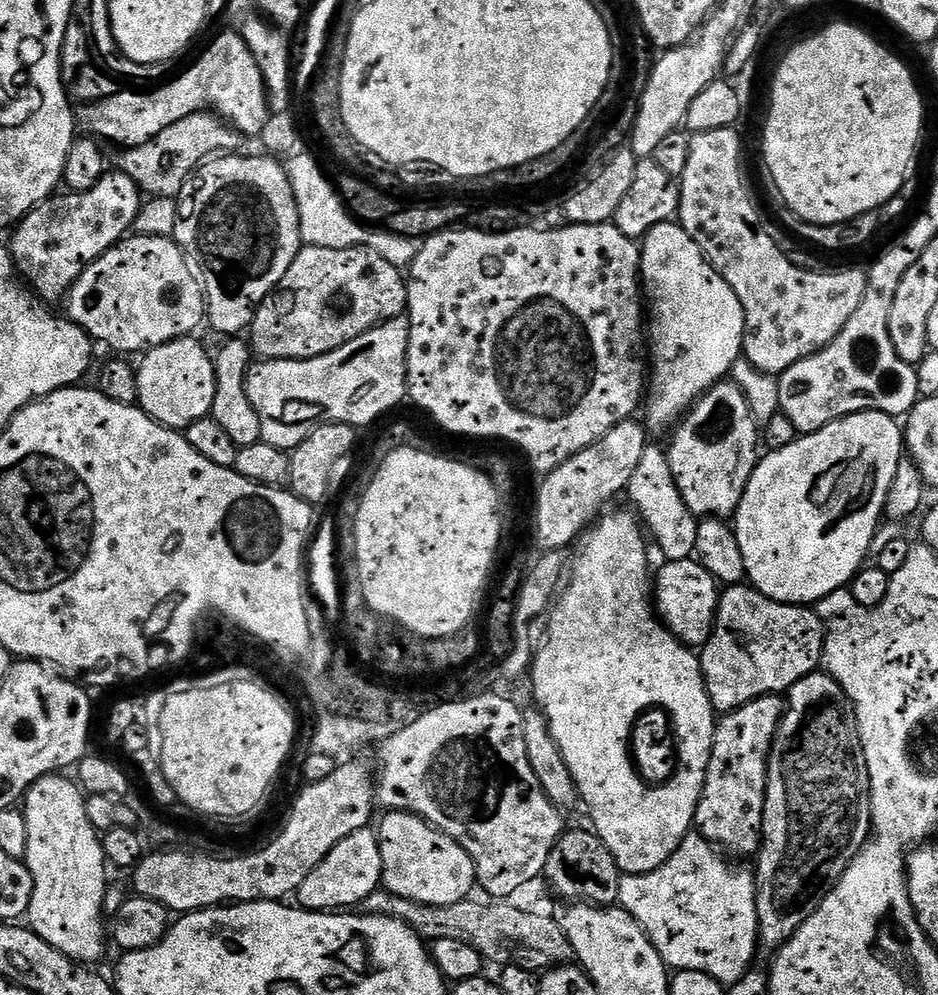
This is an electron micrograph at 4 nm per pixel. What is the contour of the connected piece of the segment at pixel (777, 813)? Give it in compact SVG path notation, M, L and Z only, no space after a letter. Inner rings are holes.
M817 670L788 689L784 717L780 720L780 728L776 731L776 740L772 743L772 752L768 755L768 793L764 803L764 835L758 853L760 862L754 866L756 924L760 927L760 940L766 947L772 948L771 950L779 950L788 943L790 937L814 915L818 906L822 906L825 898L838 886L838 882L846 874L848 867L855 862L856 857L860 855L872 835L872 774L862 746L856 708L852 705L852 699L844 693L836 679L829 676L827 671Z

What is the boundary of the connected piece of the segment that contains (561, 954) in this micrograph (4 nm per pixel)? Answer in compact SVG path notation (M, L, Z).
M377 890L359 904L358 912L361 916L389 916L400 920L414 929L425 942L442 938L455 938L458 942L466 942L466 946L474 946L474 950L481 952L488 962L499 958L500 948L504 952L512 952L515 948L528 948L536 964L568 966L573 963L570 938L562 934L562 926L558 926L555 915L543 916L540 912L527 912L524 908L515 908L512 902L488 903L492 904L479 904L476 898L469 898L454 902L450 906L430 906L414 902L410 898L402 898L387 890Z

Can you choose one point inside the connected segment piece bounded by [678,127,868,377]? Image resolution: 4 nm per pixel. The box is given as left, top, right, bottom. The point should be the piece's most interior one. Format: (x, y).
(790, 313)

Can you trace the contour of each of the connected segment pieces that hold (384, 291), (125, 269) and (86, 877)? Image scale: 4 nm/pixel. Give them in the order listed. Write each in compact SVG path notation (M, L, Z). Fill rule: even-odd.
M301 247L290 270L256 309L250 337L260 360L308 360L346 346L370 329L405 315L408 285L401 269L369 248Z
M139 234L129 235L127 238L120 241L107 252L102 254L102 258L98 258L93 262L89 268L85 268L83 274L76 279L76 284L72 288L71 292L66 297L66 305L68 304L68 312L66 311L67 319L71 320L73 324L87 332L92 337L93 341L105 344L108 348L113 348L113 353L116 354L132 354L128 352L137 352L137 354L143 354L148 351L149 348L157 348L162 346L166 342L171 340L177 340L183 336L192 336L195 333L195 328L205 323L206 320L206 301L204 299L204 289L201 281L196 280L193 265L190 263L187 256L184 255L183 250L176 245L175 239L166 236L141 236Z
M64 774L44 776L28 789L22 801L28 831L26 863L34 878L34 894L26 920L32 931L38 934L38 938L50 942L54 950L66 954L71 960L92 966L97 963L95 960L104 956L106 917L103 912L103 898L110 885L110 878L104 873L106 861L101 833L86 814L85 793L66 777Z

